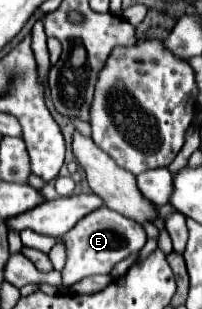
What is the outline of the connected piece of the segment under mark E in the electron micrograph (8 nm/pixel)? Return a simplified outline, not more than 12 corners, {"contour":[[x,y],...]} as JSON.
{"contour":[[103,207],[63,237],[21,231],[46,254],[67,247],[62,285],[109,273],[141,251],[137,221]]}

